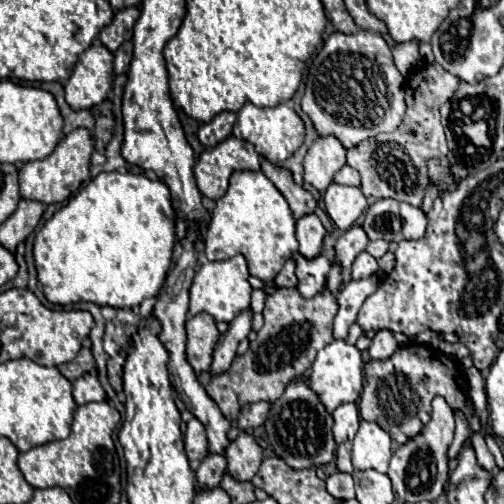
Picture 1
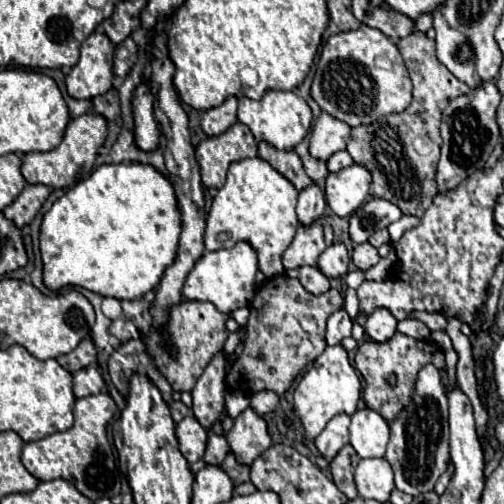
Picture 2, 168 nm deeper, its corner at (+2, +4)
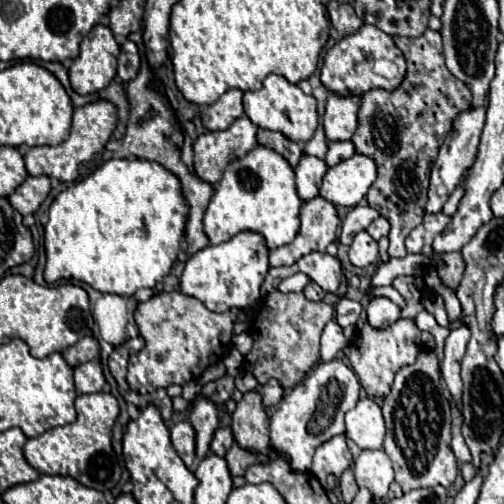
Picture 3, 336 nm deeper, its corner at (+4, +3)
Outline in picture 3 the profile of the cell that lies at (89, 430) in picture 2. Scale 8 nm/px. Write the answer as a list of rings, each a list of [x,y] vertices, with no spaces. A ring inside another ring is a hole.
[[[90,393],[76,397],[78,419],[64,427],[54,427],[38,437],[32,437],[24,445],[26,461],[46,475],[68,475],[86,487],[98,491],[110,491],[120,481],[118,455],[112,449],[112,425],[118,419],[120,407],[110,393]]]

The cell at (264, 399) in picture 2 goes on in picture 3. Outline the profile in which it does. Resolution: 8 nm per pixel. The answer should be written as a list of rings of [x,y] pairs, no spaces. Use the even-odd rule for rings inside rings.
[[[270,379],[266,385],[260,387],[260,393],[264,397],[264,405],[268,407],[268,405],[278,405],[280,403],[280,399],[284,395],[284,389],[282,389],[282,385],[278,381]]]

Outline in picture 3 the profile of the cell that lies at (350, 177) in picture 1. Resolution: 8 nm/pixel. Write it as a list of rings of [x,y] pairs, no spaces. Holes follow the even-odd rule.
[[[332,141],[324,161],[328,163],[328,167],[332,167],[332,165],[338,165],[340,161],[344,161],[344,159],[350,159],[354,153],[356,153],[356,149],[354,149],[352,141]]]

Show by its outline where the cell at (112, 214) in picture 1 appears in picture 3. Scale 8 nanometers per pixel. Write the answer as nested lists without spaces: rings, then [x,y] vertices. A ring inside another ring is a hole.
[[[110,159],[92,175],[64,189],[50,205],[48,223],[44,229],[46,247],[46,283],[56,283],[58,279],[84,281],[96,291],[134,295],[142,287],[156,287],[170,273],[178,251],[180,239],[186,229],[188,205],[182,197],[182,183],[174,173],[146,159]]]

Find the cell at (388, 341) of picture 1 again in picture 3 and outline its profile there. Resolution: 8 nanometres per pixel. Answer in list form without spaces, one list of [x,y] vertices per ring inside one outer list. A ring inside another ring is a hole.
[[[374,297],[370,305],[366,307],[368,313],[368,323],[376,329],[382,329],[386,325],[392,325],[400,317],[400,307],[390,301],[388,297]]]

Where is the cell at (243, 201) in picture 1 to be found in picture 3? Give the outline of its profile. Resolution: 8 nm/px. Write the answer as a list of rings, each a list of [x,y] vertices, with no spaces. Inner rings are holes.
[[[256,145],[250,153],[246,153],[244,157],[240,157],[236,161],[232,161],[226,167],[224,177],[216,185],[214,197],[212,197],[212,201],[210,201],[210,205],[206,209],[204,231],[206,231],[206,235],[208,235],[212,245],[224,243],[224,241],[232,239],[240,231],[258,231],[258,233],[264,235],[268,249],[274,249],[274,247],[290,243],[294,239],[294,235],[298,233],[298,227],[300,227],[300,217],[298,217],[300,205],[302,205],[302,199],[296,193],[294,169],[290,167],[290,163],[278,151],[268,149],[264,145]]]

